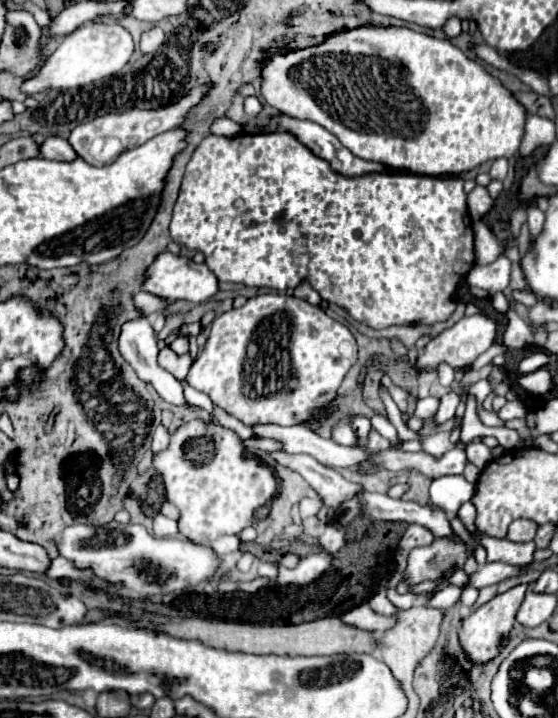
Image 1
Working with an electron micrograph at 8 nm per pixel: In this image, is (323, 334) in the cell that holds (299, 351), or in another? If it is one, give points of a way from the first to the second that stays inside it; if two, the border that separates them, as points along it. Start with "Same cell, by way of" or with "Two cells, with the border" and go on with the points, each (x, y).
Same cell, by way of (303, 346)

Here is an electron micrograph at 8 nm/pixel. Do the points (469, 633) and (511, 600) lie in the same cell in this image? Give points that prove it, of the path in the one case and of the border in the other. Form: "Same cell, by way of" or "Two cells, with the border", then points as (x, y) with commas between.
Same cell, by way of (490, 620)

